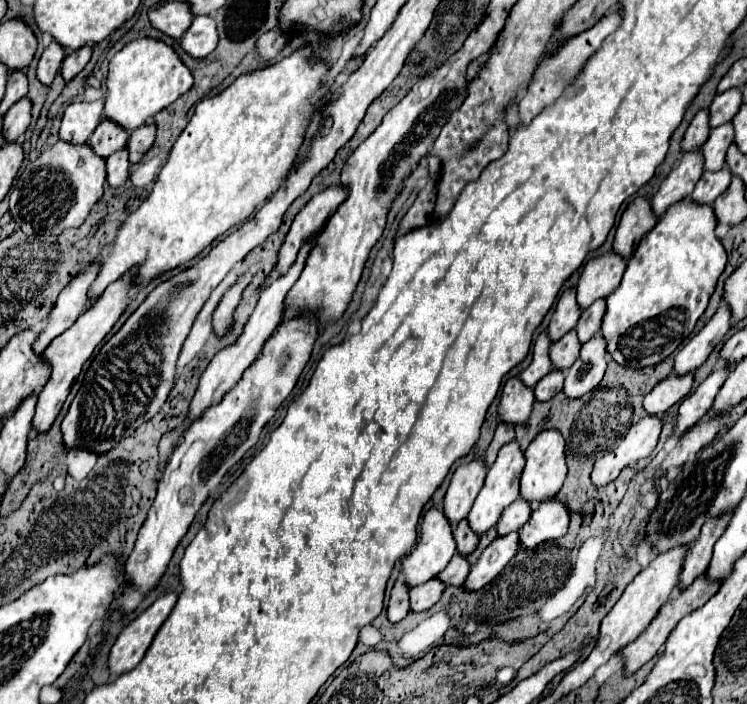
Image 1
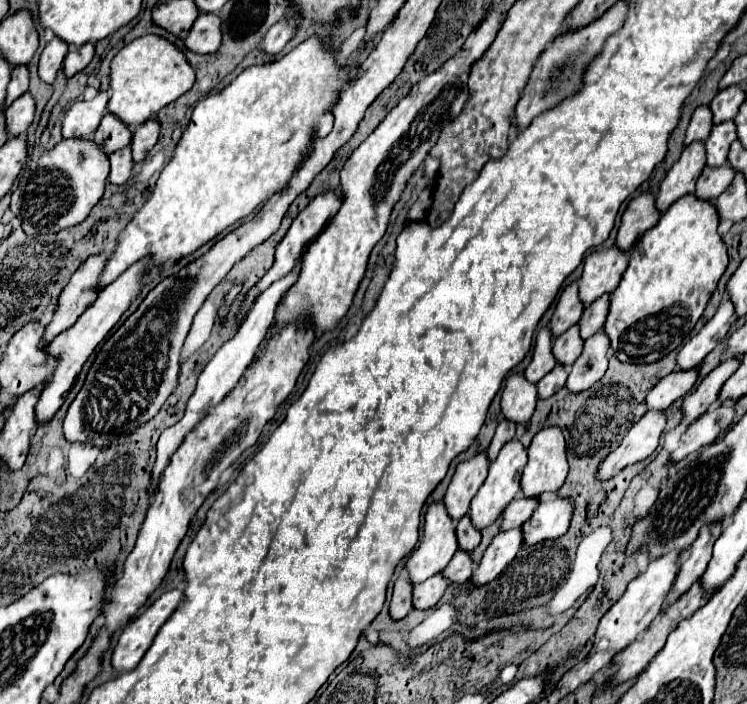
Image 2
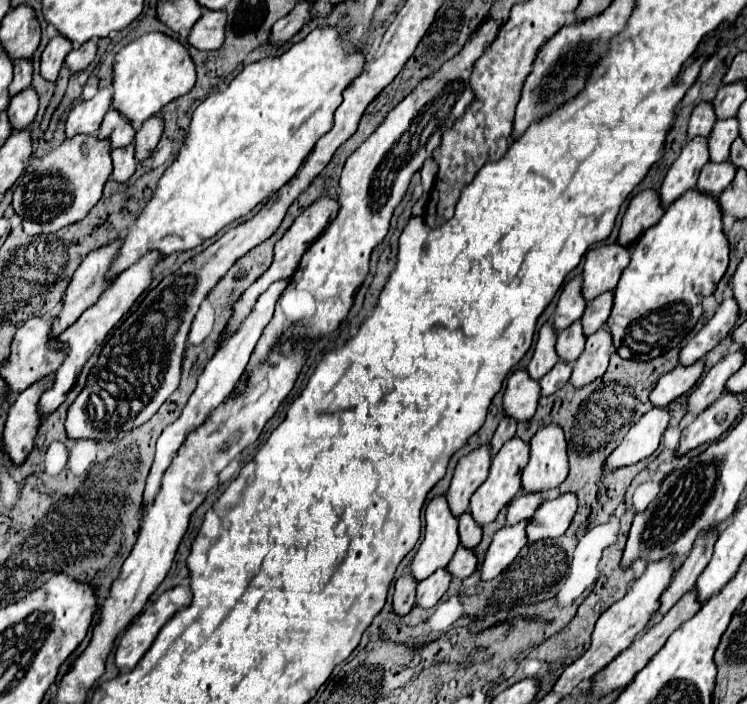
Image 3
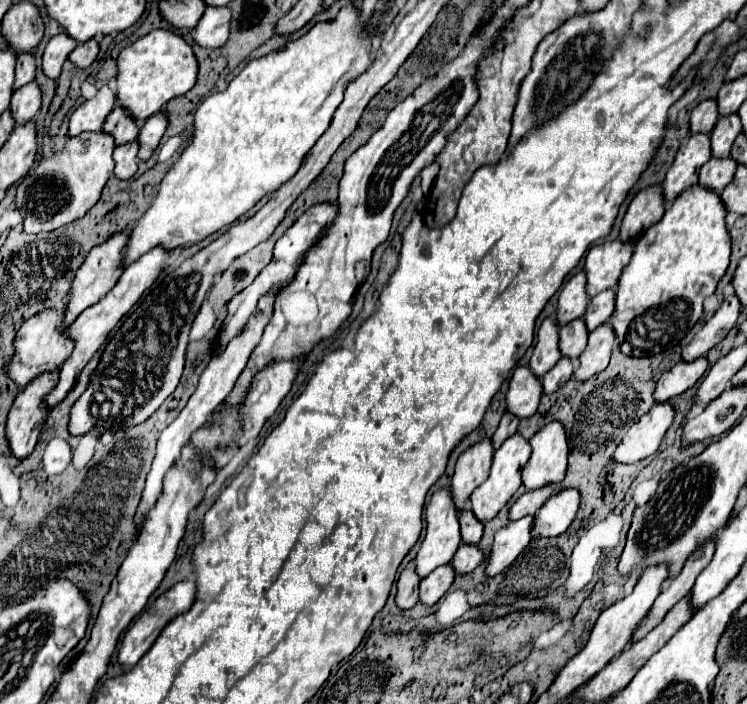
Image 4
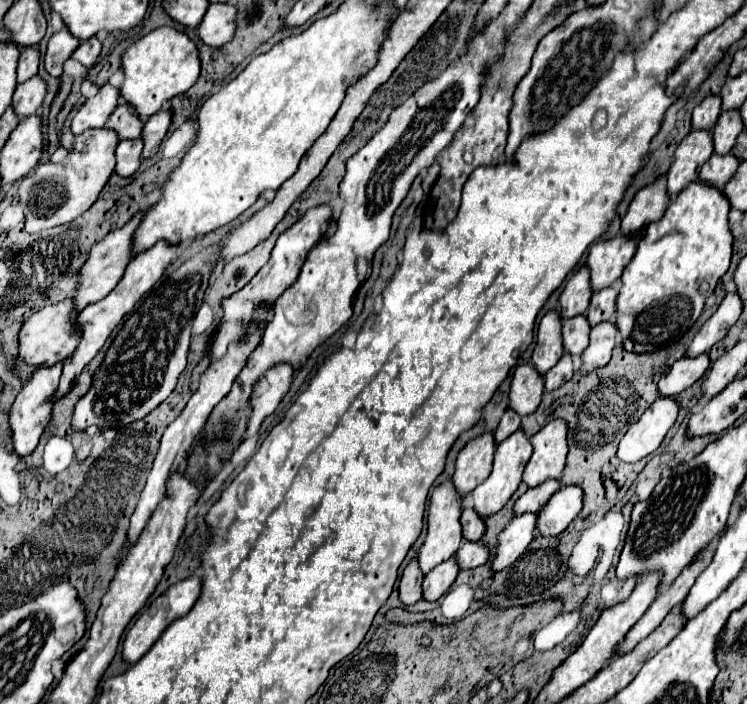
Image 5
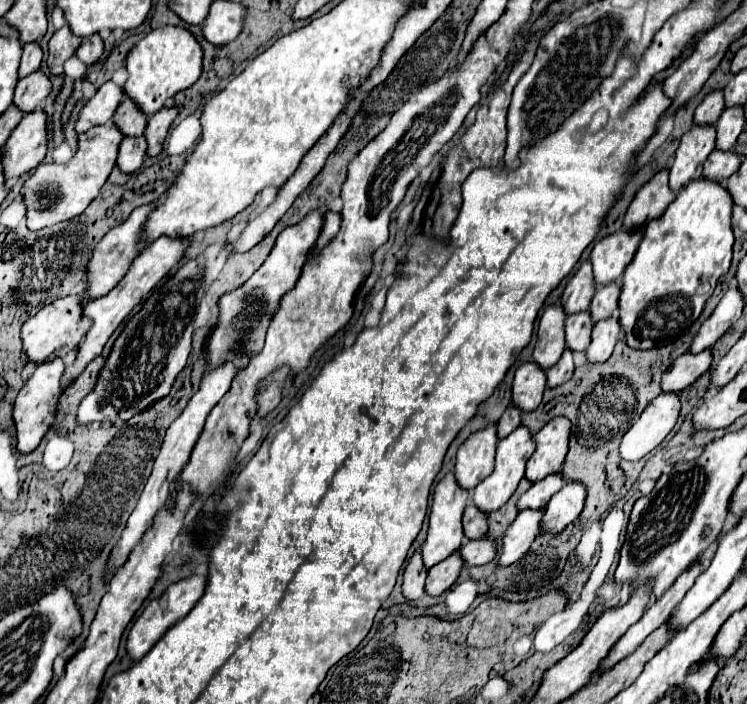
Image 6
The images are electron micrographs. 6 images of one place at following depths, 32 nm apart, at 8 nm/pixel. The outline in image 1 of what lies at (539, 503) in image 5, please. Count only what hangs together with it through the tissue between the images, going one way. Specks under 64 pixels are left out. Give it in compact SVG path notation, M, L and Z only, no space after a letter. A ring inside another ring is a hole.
M516 500L512 502L500 516L496 528L498 528L498 536L506 536L508 532L514 532L514 530L520 530L522 524L530 518L532 514L532 506L524 500Z

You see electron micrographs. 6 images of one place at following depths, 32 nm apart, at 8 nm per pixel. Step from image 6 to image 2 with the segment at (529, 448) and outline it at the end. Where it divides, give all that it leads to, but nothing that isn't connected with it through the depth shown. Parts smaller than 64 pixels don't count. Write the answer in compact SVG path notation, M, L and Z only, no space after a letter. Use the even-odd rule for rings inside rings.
M518 440L506 442L502 446L498 458L490 464L488 478L482 484L482 488L478 490L478 494L474 496L470 512L468 512L468 516L470 516L470 520L472 520L472 524L474 524L476 530L484 530L490 524L494 524L496 518L502 514L502 510L518 496L518 492L520 492L520 474L522 474L522 468L526 466L526 460L528 460L526 448Z

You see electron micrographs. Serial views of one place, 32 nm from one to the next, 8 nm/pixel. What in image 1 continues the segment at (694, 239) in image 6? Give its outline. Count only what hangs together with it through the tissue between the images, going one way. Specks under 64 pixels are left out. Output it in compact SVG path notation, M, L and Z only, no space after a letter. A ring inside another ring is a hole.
M682 200L668 208L654 230L628 260L620 286L606 298L600 334L616 364L656 366L692 334L726 266L726 250L714 236L716 216L710 206ZM652 322L652 326L640 326ZM640 338L640 340L626 340Z

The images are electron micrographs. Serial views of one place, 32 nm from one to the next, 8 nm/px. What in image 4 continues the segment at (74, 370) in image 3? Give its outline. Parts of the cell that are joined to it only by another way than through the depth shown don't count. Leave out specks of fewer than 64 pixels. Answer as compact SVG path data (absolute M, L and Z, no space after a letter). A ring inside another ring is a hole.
M152 248L150 252L146 252L144 256L140 256L140 260L136 260L134 264L130 264L130 266L122 272L122 276L120 276L120 280L116 282L116 286L114 286L100 302L96 302L96 304L92 304L90 308L86 308L86 310L76 318L76 322L66 328L64 336L74 342L74 350L72 350L72 354L68 356L68 360L60 366L60 374L58 374L58 384L56 384L56 388L44 396L44 404L46 404L48 410L52 410L54 406L58 406L60 400L66 398L68 390L70 390L70 388L74 386L74 382L76 382L76 376L82 372L82 368L88 364L88 360L94 356L94 352L106 342L106 338L108 338L108 334L114 330L114 326L130 312L130 308L138 302L138 298L154 284L154 280L156 280L158 274L160 274L160 266L162 266L162 262L164 262L168 256L170 256L170 252L166 252L164 248Z

